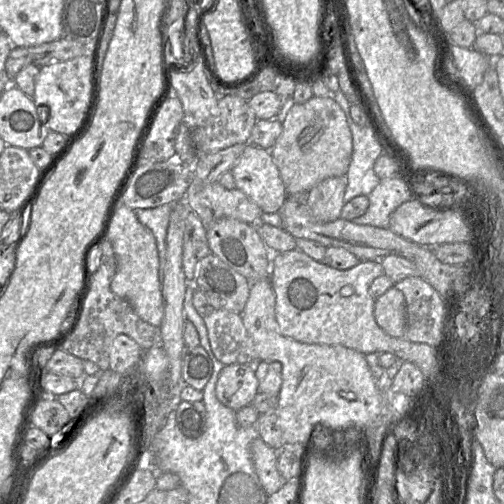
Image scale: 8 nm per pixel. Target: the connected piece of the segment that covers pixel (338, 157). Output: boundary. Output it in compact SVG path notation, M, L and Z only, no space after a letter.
M313 96L303 104L288 104L281 116L283 130L270 153L283 180L288 197L305 196L317 184L331 177L345 176L353 154L353 138L346 115L334 96Z

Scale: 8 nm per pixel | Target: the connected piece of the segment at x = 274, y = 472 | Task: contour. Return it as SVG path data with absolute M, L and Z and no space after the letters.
M257 437L250 445L250 452L262 487L268 496L274 494L287 482L277 469L277 451Z

